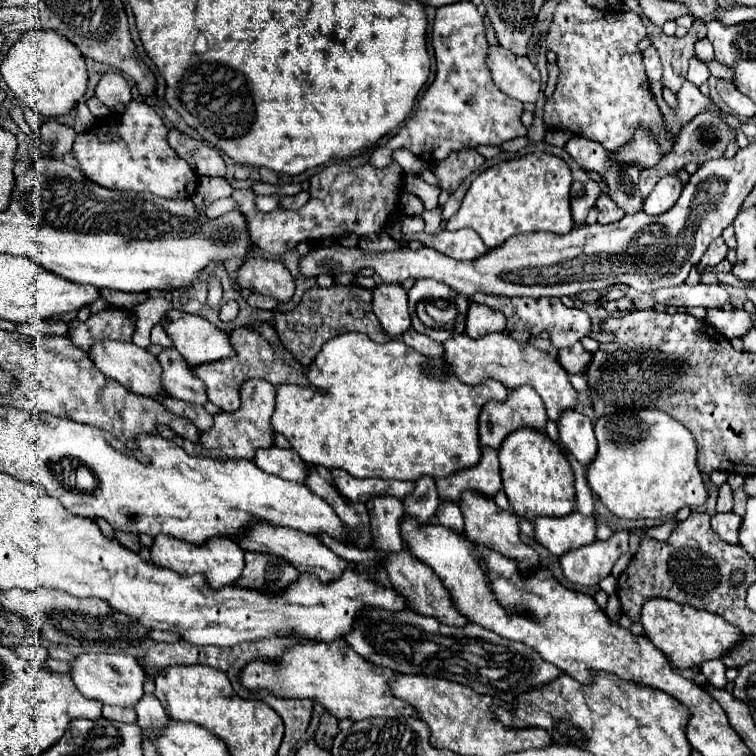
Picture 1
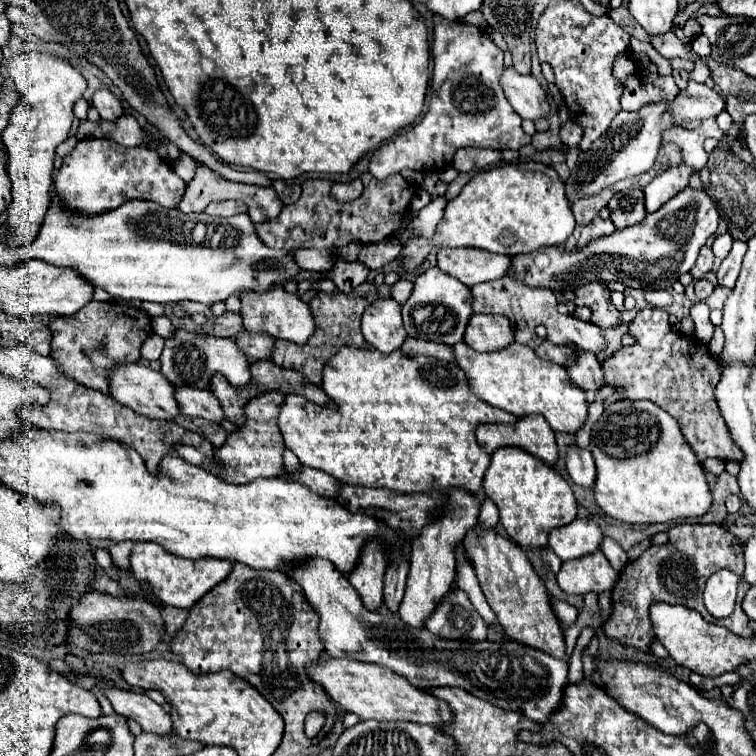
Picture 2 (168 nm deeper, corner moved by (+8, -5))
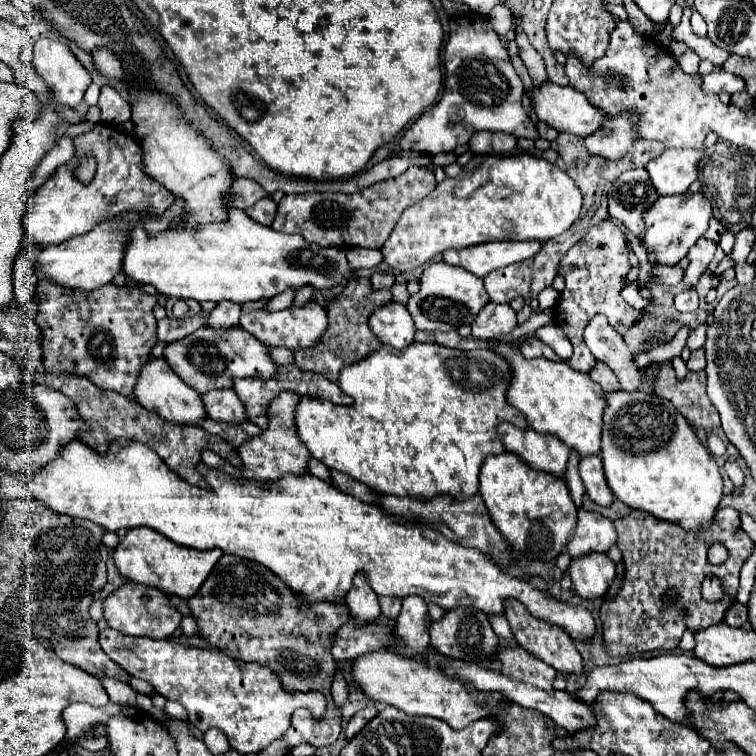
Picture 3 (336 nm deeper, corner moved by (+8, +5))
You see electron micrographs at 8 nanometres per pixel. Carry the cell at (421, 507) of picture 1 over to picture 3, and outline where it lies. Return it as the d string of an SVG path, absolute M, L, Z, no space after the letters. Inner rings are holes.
M380 596L380 606L382 606L384 616L398 618L398 614L400 614L400 598L396 598L396 596Z

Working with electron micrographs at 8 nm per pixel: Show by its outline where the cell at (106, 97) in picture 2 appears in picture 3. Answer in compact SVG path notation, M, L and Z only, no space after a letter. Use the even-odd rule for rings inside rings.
M102 86L100 90L100 100L98 106L102 110L102 122L104 124L112 124L112 126L120 126L126 120L130 120L132 108L130 104L120 96L118 90L114 90L112 86Z

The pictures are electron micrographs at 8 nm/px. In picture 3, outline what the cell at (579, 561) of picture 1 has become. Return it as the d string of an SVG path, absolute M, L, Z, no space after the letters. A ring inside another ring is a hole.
M592 552L580 558L572 558L568 572L576 594L586 600L592 600L606 594L608 586L616 576L616 566L606 554Z

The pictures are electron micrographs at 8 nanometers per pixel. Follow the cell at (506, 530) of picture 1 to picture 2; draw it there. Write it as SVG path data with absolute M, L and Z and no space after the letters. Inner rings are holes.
M472 528L464 538L464 548L472 556L472 564L482 586L482 592L496 612L498 624L506 630L508 638L524 646L536 646L554 658L566 658L564 630L550 606L550 594L528 562L524 550L514 542L498 536L494 530Z

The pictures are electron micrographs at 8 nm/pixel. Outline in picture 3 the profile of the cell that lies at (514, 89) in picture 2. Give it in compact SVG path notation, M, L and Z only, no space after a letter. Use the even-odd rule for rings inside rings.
M544 82L538 88L534 86L528 92L528 96L532 100L538 120L556 128L558 132L588 136L588 132L594 132L594 128L600 128L600 122L606 120L606 114L598 108L592 108L592 104L588 104L588 100L584 100L584 96L580 96L580 92L576 92L572 86L558 86L552 82Z

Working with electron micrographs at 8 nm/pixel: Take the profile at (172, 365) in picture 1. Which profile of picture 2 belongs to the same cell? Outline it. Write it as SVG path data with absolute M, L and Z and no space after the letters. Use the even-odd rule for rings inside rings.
M180 388L176 390L176 398L180 404L180 412L184 416L198 416L208 422L222 424L226 420L220 400L208 392L208 390L198 390L198 388Z

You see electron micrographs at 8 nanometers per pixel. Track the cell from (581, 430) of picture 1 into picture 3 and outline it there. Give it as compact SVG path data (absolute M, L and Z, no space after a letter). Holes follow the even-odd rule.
M590 454L590 456L584 456L580 460L580 476L584 480L584 488L586 488L586 494L600 506L610 506L614 496L612 496L612 490L608 488L606 484L606 478L604 478L604 470L602 470L602 460L598 454Z

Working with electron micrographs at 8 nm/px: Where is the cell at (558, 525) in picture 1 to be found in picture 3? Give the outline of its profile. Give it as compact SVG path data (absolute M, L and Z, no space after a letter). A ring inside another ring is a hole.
M578 510L578 526L566 544L566 552L572 558L578 558L588 552L608 552L610 546L616 544L616 530L612 520L588 512L588 510Z

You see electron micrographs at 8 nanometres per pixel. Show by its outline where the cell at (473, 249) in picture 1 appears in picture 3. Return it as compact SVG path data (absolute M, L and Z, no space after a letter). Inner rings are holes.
M524 240L524 242L486 242L468 248L450 248L442 254L442 260L460 266L472 272L478 278L484 278L488 272L504 268L508 264L534 258L542 244L538 240Z

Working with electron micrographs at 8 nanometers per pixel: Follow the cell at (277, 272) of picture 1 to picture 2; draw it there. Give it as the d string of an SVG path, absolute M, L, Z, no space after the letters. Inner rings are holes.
M274 286L270 292L266 294L242 294L242 318L244 318L244 330L252 332L252 334L268 334L276 340L286 340L286 342L294 342L294 344L304 344L308 342L308 338L314 334L316 330L316 322L314 316L308 308L308 304L304 304L296 294L288 294L284 292L280 286Z

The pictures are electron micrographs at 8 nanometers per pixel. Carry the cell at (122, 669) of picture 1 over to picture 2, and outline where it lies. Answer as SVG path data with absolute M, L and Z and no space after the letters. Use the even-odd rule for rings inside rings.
M100 686L100 690L110 698L114 710L118 714L124 714L130 720L136 720L144 732L152 732L156 736L170 736L172 730L172 718L160 704L150 700L146 694L138 696L130 690L120 688L106 688Z

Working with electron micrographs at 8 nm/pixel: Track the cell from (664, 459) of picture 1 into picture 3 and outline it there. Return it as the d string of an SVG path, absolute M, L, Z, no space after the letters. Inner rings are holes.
M608 392L602 426L604 476L614 496L634 510L650 512L660 520L680 522L682 528L696 530L708 526L722 500L722 476L712 454L700 444L696 432L676 410L676 406L652 392Z

